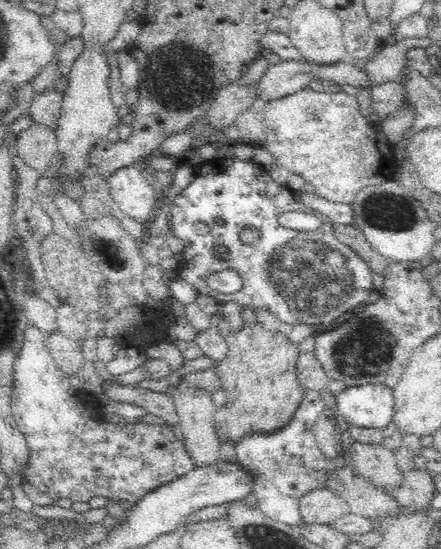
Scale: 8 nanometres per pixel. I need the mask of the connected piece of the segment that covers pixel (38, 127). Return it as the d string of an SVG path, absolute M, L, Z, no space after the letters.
M32 123L27 130L17 134L18 156L33 168L38 176L49 170L54 152L58 150L57 134L43 124Z

